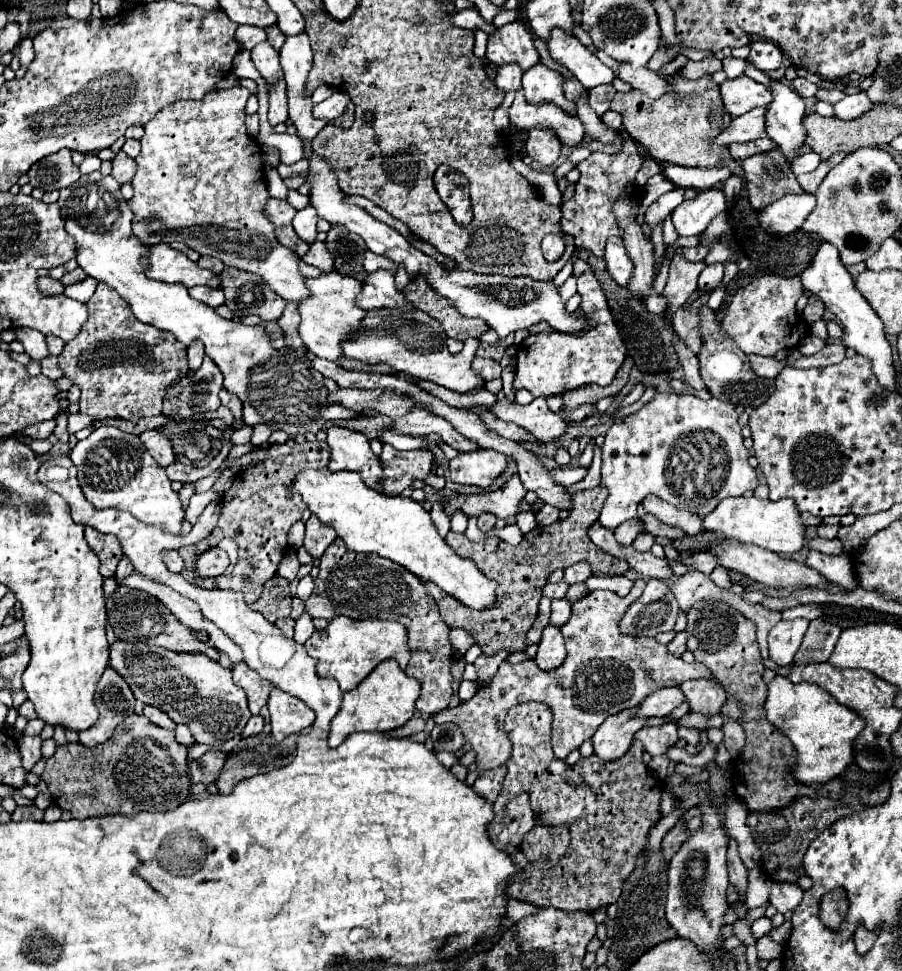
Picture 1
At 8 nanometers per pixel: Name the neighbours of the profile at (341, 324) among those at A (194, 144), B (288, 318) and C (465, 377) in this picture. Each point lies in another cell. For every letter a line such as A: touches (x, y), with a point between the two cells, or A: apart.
A: touches (308, 291)
B: touches (298, 326)
C: touches (355, 336)

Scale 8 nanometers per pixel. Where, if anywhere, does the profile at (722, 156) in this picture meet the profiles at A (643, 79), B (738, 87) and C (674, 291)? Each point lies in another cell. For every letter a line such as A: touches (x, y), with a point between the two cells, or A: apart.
A: touches (662, 95)
B: touches (723, 102)
C: apart

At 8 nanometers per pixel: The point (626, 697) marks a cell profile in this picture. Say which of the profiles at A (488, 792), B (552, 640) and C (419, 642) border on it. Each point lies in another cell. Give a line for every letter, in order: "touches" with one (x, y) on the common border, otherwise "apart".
A: touches (492, 769)
B: touches (563, 660)
C: touches (438, 711)

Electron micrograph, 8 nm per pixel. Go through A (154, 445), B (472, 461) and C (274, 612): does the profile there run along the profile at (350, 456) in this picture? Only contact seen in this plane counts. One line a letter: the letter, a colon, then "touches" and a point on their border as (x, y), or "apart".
A: apart
B: apart
C: apart

